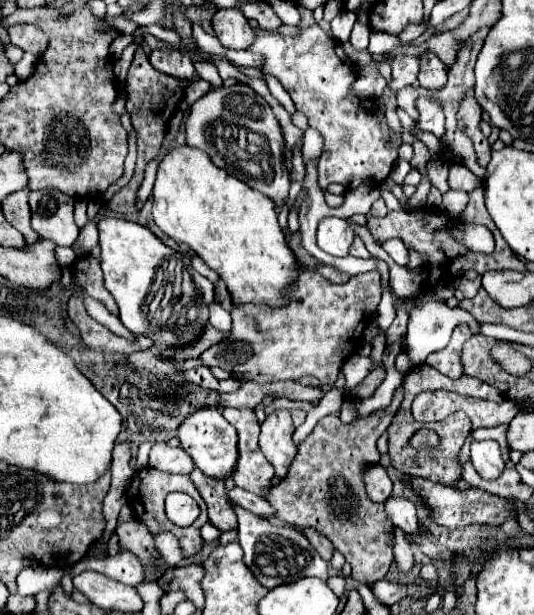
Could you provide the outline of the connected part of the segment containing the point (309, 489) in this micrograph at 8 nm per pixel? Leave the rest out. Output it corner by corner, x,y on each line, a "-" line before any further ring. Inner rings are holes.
397,388
391,406
351,424
343,424
337,416
325,416
319,420
309,438
299,446
285,480
273,486
267,496
279,522
295,528
317,528
333,542
337,550
343,552
345,560
353,568
351,578
367,586
379,582
393,562
393,524
387,518
383,504
369,500
365,494
361,472
365,466
379,462
375,442
391,424
401,398
401,388

